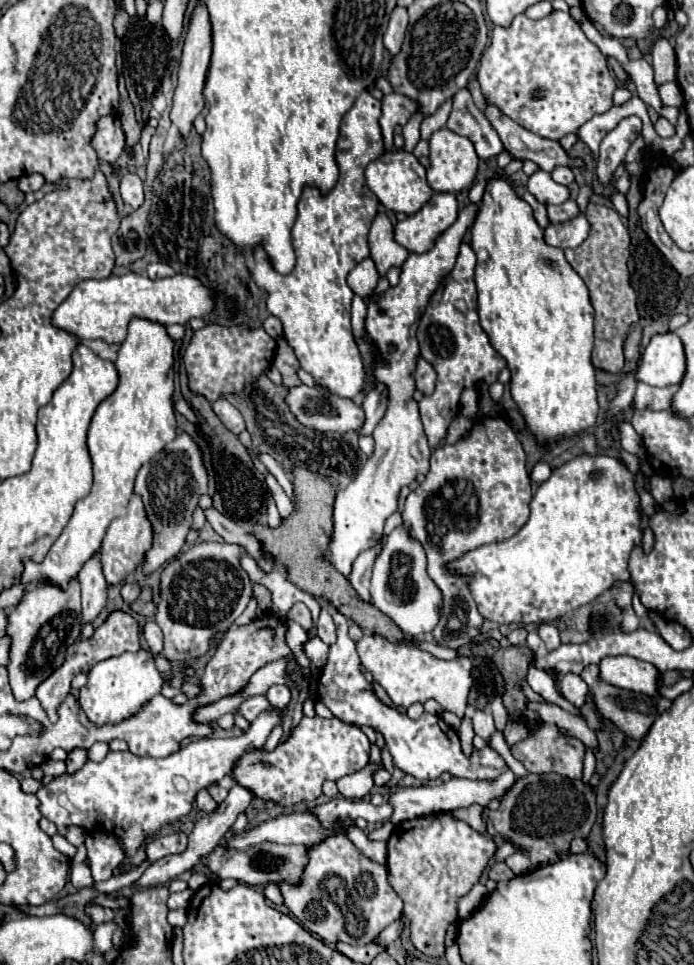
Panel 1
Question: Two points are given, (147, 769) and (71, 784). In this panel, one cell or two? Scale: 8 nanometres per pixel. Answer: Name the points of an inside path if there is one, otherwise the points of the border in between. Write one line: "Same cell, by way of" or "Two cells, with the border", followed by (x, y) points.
Same cell, by way of (146, 769), (141, 774), (121, 797)

